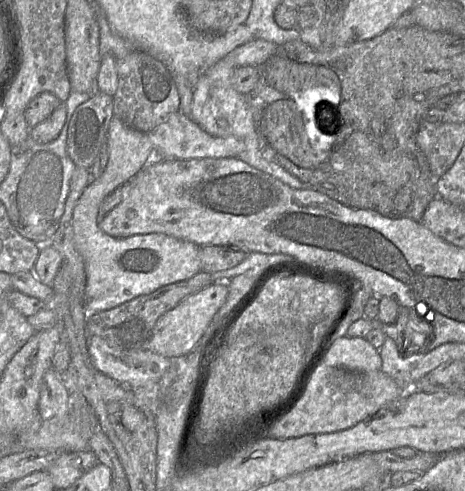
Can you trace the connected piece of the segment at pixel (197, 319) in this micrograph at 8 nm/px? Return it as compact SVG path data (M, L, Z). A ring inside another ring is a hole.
M213 283L181 301L176 307L163 314L156 322L147 350L166 358L189 354L204 336L214 315L225 303L228 295L228 283Z

